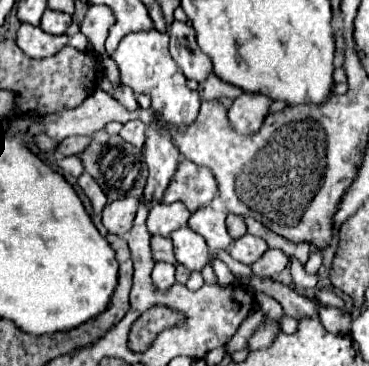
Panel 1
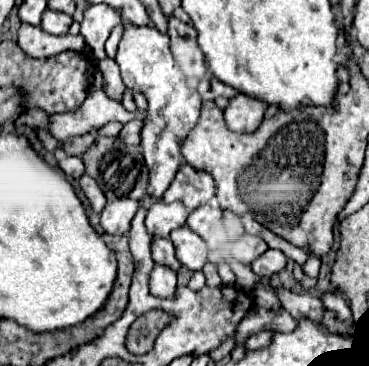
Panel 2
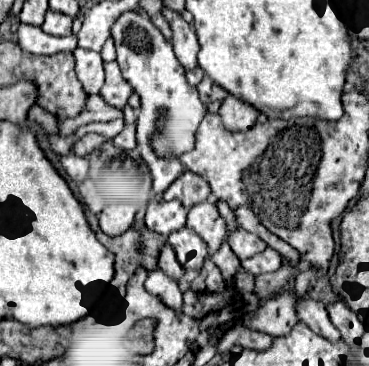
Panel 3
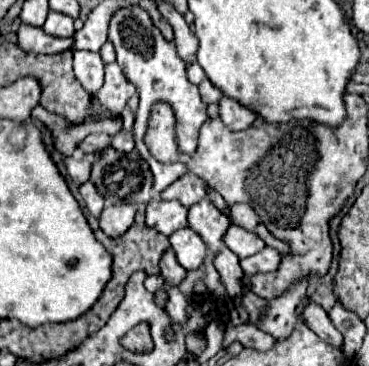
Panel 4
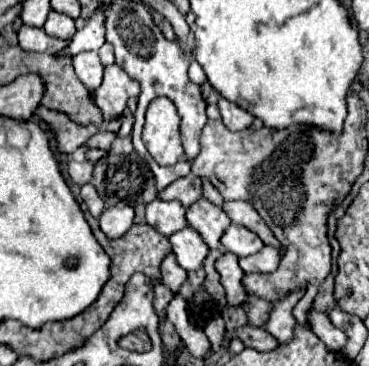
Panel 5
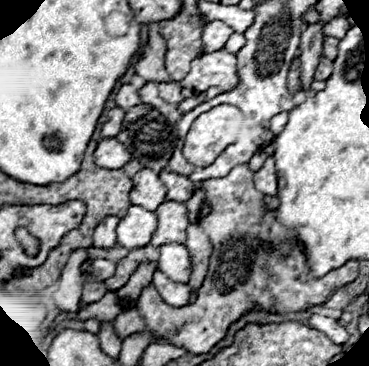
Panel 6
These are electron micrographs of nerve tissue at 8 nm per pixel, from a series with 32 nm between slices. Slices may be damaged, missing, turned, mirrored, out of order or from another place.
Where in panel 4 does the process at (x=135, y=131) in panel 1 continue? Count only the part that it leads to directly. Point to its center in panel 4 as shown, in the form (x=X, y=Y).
(x=123, y=143)

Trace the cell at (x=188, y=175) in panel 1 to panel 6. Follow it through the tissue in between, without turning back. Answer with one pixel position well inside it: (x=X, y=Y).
(x=179, y=189)

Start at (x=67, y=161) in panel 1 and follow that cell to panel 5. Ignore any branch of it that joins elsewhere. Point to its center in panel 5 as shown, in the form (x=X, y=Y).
(x=81, y=173)

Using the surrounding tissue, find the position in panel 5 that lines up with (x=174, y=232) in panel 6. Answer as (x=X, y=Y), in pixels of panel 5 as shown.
(x=216, y=222)

